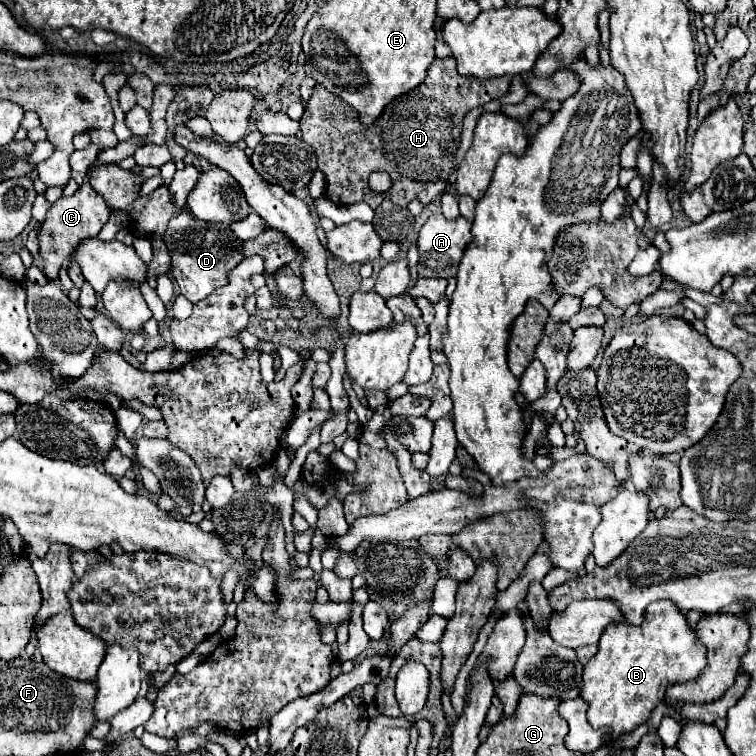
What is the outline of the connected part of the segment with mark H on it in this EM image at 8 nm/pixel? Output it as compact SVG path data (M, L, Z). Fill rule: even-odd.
M454 57L434 59L426 79L412 91L390 101L382 117L372 125L364 125L360 115L330 95L324 87L316 87L308 109L300 123L302 139L310 141L318 157L318 169L326 175L326 195L338 205L368 203L376 209L384 199L406 207L414 197L428 205L438 193L446 189L450 173L454 169L454 153L460 143L460 129L464 115L492 99L502 97L508 91L508 77L460 77ZM384 171L390 175L392 187L384 193L368 187L368 175Z

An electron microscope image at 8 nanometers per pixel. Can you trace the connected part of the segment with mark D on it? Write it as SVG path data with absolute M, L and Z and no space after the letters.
M186 211L168 223L164 243L172 257L172 275L180 285L180 293L192 303L206 299L212 291L226 285L230 271L244 259L244 243L232 233L230 227L194 219Z

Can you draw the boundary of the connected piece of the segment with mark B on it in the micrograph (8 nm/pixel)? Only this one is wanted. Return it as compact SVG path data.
M654 601L646 609L642 625L630 625L628 621L620 621L608 625L606 631L602 633L598 643L598 653L588 661L582 677L584 687L580 695L588 701L588 721L592 723L592 727L608 725L612 729L612 741L614 741L622 733L628 733L640 723L648 721L650 711L658 703L662 703L668 685L698 677L706 665L708 665L706 647L698 639L696 631L688 625L686 615L672 601Z

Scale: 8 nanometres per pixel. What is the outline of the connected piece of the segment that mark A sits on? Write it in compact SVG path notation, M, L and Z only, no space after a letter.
M432 213L428 221L424 223L416 245L420 251L420 261L418 261L418 275L420 277L436 277L436 279L450 279L456 277L458 263L466 251L466 245L472 241L470 233L472 223L466 221L464 217L458 217L456 221L448 221L442 213Z

